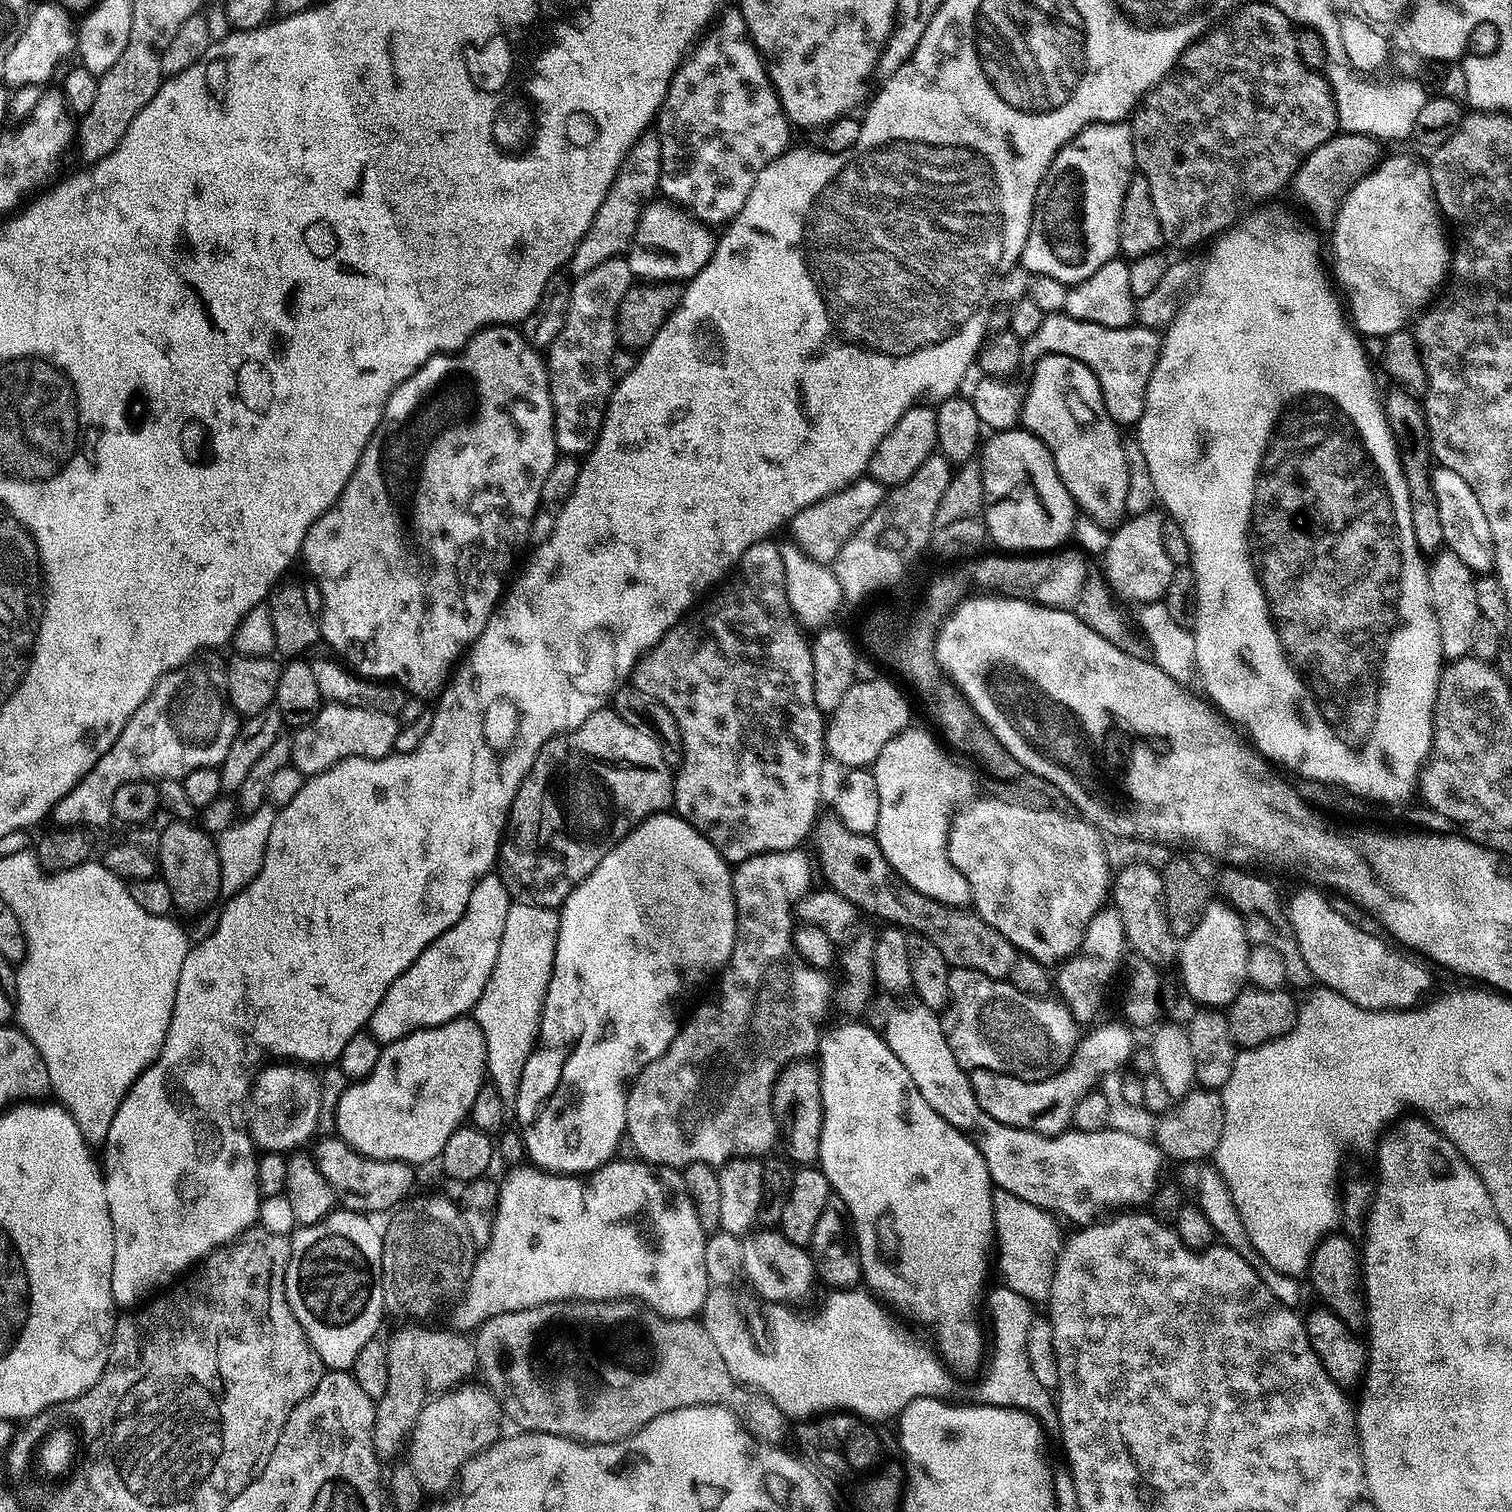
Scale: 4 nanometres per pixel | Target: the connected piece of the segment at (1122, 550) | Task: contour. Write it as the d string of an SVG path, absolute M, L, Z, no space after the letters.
M1153 510L1146 514L1128 516L1109 535L1108 545L1102 554L1102 575L1108 581L1109 588L1121 601L1129 600L1132 604L1138 604L1137 606L1163 601L1166 586L1170 586L1170 578L1177 567L1166 555L1166 546L1162 546L1164 522L1165 517L1159 511Z

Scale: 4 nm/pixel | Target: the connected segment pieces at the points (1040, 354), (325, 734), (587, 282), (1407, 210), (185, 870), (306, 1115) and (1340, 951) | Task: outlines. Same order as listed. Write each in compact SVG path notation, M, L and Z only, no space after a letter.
M1053 312L1045 315L1034 338L1023 341L1024 360L1035 362L1050 354L1062 354L1090 366L1100 383L1110 418L1118 426L1135 426L1139 424L1142 410L1146 406L1146 390L1150 374L1160 357L1161 343L1161 333L1154 328L1098 326L1094 322L1070 318L1063 312Z
M325 703L320 712L306 726L295 729L291 733L292 742L292 762L291 767L298 769L305 778L316 776L319 772L324 772L330 766L342 762L346 758L370 758L371 760L381 760L384 756L393 753L394 738L398 738L398 730L401 721L390 714L382 714L382 710L362 710L358 706L342 706L341 704Z
M627 259L607 260L594 270L575 277L570 296L570 306L562 322L558 338L546 349L548 365L548 385L552 394L552 407L556 410L556 446L561 453L577 458L583 457L596 444L598 434L604 425L604 415L608 399L612 396L614 377L612 375L612 356L618 351L616 335L616 315L622 298L634 283L634 277Z
M1412 156L1381 159L1374 170L1366 173L1348 191L1330 231L1332 256L1336 259L1335 279L1338 284L1340 279L1342 292L1344 287L1343 295L1350 311L1350 320L1357 332L1365 337L1389 336L1407 329L1413 317L1423 313L1433 303L1437 295L1436 287L1445 283L1450 272L1450 236L1444 233L1444 224L1446 228L1428 166L1423 159L1415 160Z
M168 822L172 824L163 825L160 833L160 850L158 853L158 872L162 879L170 886L172 903L175 911L198 912L204 914L213 907L215 900L221 899L219 880L219 854L217 852L217 841L203 828L192 822Z
M288 1062L273 1064L276 1064L273 1068L261 1067L252 1081L252 1091L248 1093L246 1123L253 1145L261 1153L288 1154L317 1135L315 1132L320 1128L320 1081L311 1067L293 1066Z
M1312 886L1304 887L1308 888L1302 889L1292 901L1289 899L1286 907L1298 950L1302 950L1302 958L1306 958L1306 966L1310 966L1317 985L1342 994L1342 998L1350 998L1354 1006L1370 1010L1412 1008L1429 995L1432 976L1419 959L1405 954L1387 939L1379 940L1374 933L1359 928L1354 921L1347 920L1324 897L1327 895L1323 891Z

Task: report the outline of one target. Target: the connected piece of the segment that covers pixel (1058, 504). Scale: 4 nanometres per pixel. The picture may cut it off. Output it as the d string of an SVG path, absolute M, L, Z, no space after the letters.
M1020 426L1008 428L1005 432L992 432L989 437L989 440L987 437L983 441L978 456L984 483L984 517L988 527L988 540L1000 547L997 549L1012 554L1044 554L1067 545L1076 527L1078 509L1070 490L1066 490L1058 474L1058 466L1048 447L1032 432Z

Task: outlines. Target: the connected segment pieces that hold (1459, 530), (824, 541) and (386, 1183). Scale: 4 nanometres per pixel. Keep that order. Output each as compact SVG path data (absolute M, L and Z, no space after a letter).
M1439 466L1432 471L1432 485L1438 500L1438 515L1441 517L1442 536L1447 551L1457 554L1474 574L1489 573L1495 567L1494 540L1474 490L1454 470Z
M871 478L856 480L840 492L830 494L816 504L806 506L790 522L792 528L791 543L802 549L807 556L814 558L819 564L831 565L842 546L855 534L858 526L878 510L886 495L885 485Z
M331 1139L315 1141L317 1144L314 1159L318 1170L333 1188L335 1199L347 1211L365 1214L384 1211L387 1213L409 1199L408 1191L416 1184L417 1169L413 1165L401 1160L375 1160L358 1154L345 1140Z

